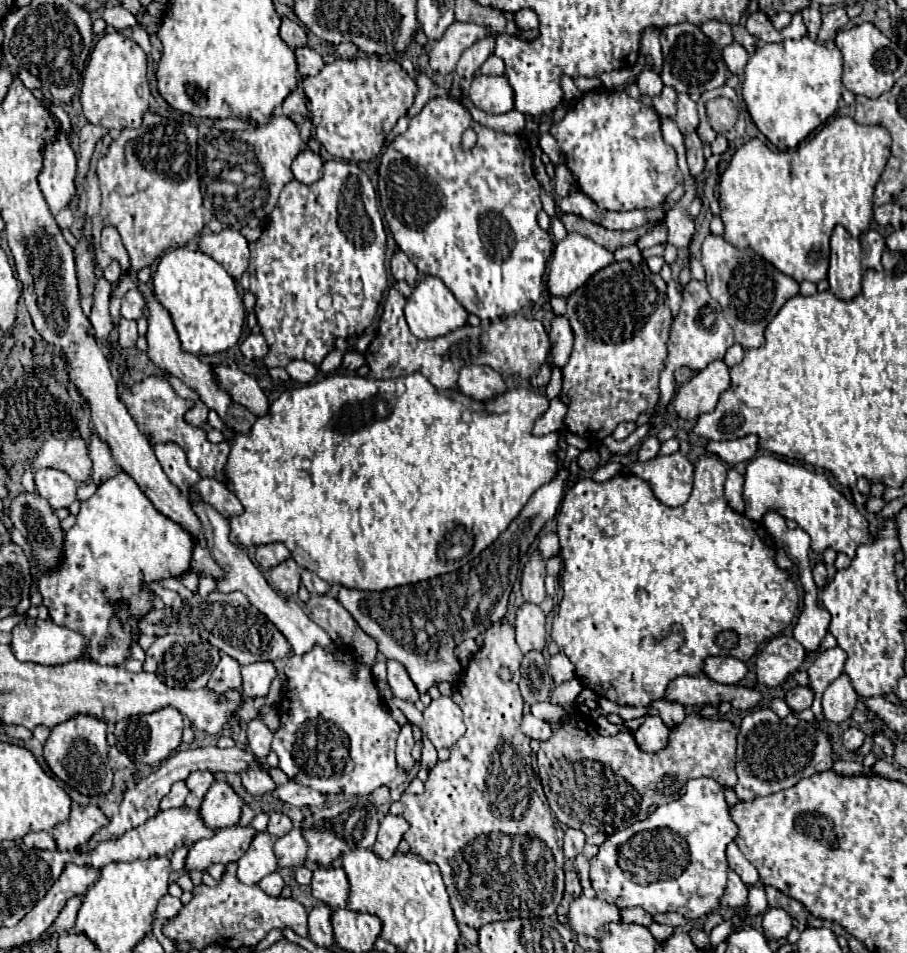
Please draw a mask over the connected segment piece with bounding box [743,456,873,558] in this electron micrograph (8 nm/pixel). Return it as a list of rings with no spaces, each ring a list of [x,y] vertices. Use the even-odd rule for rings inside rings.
[[[757,456],[747,464],[743,500],[745,514],[757,522],[769,510],[777,510],[783,518],[795,520],[799,528],[811,536],[811,550],[817,554],[831,546],[835,552],[843,552],[853,558],[859,544],[869,544],[873,540],[869,534],[869,522],[857,512],[852,501],[829,484],[825,474],[783,462],[775,456]]]

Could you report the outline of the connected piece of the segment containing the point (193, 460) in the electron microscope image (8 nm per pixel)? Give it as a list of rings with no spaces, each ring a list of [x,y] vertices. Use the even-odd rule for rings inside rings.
[[[149,376],[143,378],[141,382],[133,384],[131,388],[123,390],[121,394],[121,402],[129,408],[129,414],[135,416],[135,422],[139,426],[139,430],[147,436],[147,440],[155,446],[161,442],[173,442],[177,446],[181,446],[185,450],[187,462],[189,466],[193,466],[193,470],[197,470],[201,476],[207,478],[217,478],[219,482],[225,480],[223,478],[223,468],[227,464],[227,456],[229,456],[229,444],[227,442],[219,442],[213,444],[207,440],[207,432],[195,426],[189,426],[183,420],[183,414],[194,406],[193,400],[185,400],[181,398],[167,380],[163,380],[161,376]]]

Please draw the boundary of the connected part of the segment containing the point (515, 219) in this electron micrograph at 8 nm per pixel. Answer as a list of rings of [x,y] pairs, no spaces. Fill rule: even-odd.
[[[451,98],[429,100],[425,104],[425,108],[411,118],[409,130],[405,134],[397,136],[387,146],[387,150],[381,158],[381,166],[379,166],[379,198],[381,198],[381,206],[385,210],[387,224],[391,228],[391,234],[393,234],[397,246],[407,254],[407,258],[417,266],[417,270],[421,274],[441,278],[445,282],[445,286],[453,292],[453,296],[463,304],[463,308],[469,314],[479,316],[481,320],[495,320],[495,318],[513,314],[525,306],[531,306],[539,300],[539,296],[543,292],[543,274],[545,274],[545,264],[553,254],[553,242],[549,238],[549,232],[537,224],[537,212],[541,210],[539,192],[541,192],[541,186],[539,186],[535,172],[531,168],[531,156],[525,152],[525,138],[519,134],[513,134],[513,136],[501,134],[501,132],[495,132],[487,126],[477,124],[465,106],[451,100]],[[467,128],[475,128],[475,132],[477,132],[477,142],[471,150],[461,148],[461,136]]]

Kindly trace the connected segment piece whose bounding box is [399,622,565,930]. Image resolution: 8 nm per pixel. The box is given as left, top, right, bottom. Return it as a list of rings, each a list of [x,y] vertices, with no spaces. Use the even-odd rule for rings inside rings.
[[[507,622],[492,624],[485,632],[481,650],[473,656],[453,694],[455,704],[465,714],[467,732],[451,746],[449,760],[437,762],[429,770],[425,792],[419,796],[403,794],[399,800],[405,808],[403,818],[409,822],[409,830],[403,834],[403,840],[411,846],[409,852],[439,864],[455,920],[475,930],[499,920],[553,916],[565,890],[565,856],[559,830],[555,830],[555,816],[549,804],[545,806],[547,798],[537,778],[537,758],[529,746],[529,738],[519,730],[523,716],[523,698],[517,686],[521,658],[513,626]],[[501,666],[513,672],[511,680],[505,682],[499,678]]]

